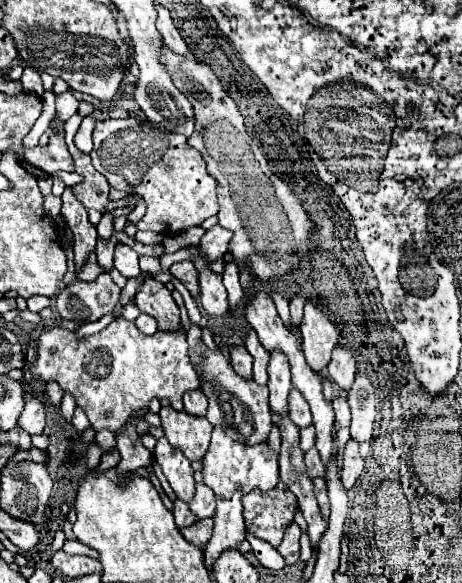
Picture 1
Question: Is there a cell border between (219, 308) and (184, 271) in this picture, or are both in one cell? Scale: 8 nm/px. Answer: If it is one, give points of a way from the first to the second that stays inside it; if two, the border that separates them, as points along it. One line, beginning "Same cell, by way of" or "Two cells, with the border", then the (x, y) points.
Two cells, with the border (192, 260), (194, 261), (196, 270), (199, 274), (198, 280), (201, 288), (201, 296), (199, 300)

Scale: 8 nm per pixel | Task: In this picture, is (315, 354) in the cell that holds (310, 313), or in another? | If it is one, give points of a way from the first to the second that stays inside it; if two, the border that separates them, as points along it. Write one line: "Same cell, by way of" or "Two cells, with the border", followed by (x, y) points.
Same cell, by way of (316, 334)

